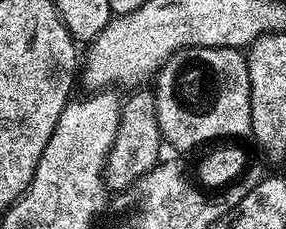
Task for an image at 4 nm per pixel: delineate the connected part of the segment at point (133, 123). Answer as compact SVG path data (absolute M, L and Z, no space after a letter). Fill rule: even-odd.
M134 90L129 93L127 100L121 101L120 122L116 130L116 138L112 142L112 150L108 150L106 165L102 178L111 193L122 192L129 184L134 184L146 177L152 169L158 167L164 141L158 125L159 97L156 98L146 90Z

